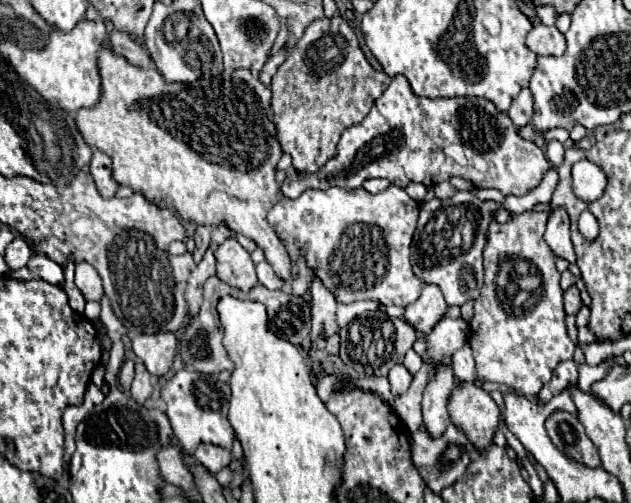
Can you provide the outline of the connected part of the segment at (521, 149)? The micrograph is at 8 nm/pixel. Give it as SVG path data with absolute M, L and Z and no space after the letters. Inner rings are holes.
M394 76L364 122L342 132L338 154L314 174L290 168L282 194L298 198L306 190L328 190L332 186L356 190L370 178L386 178L390 184L406 188L410 182L434 186L462 176L480 188L496 188L504 196L524 196L540 184L548 170L550 162L544 152L534 142L524 140L510 116L498 112L488 100L420 98L414 96L404 76Z

